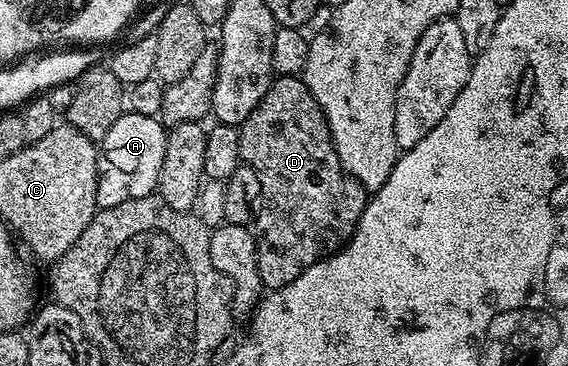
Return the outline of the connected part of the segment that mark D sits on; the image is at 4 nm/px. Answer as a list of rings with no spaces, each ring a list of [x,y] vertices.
[[[275,77],[264,100],[242,122],[238,135],[243,163],[256,172],[262,185],[262,203],[256,214],[260,280],[267,291],[278,290],[312,264],[337,254],[350,241],[366,207],[368,192],[340,164],[324,112],[301,77]]]

